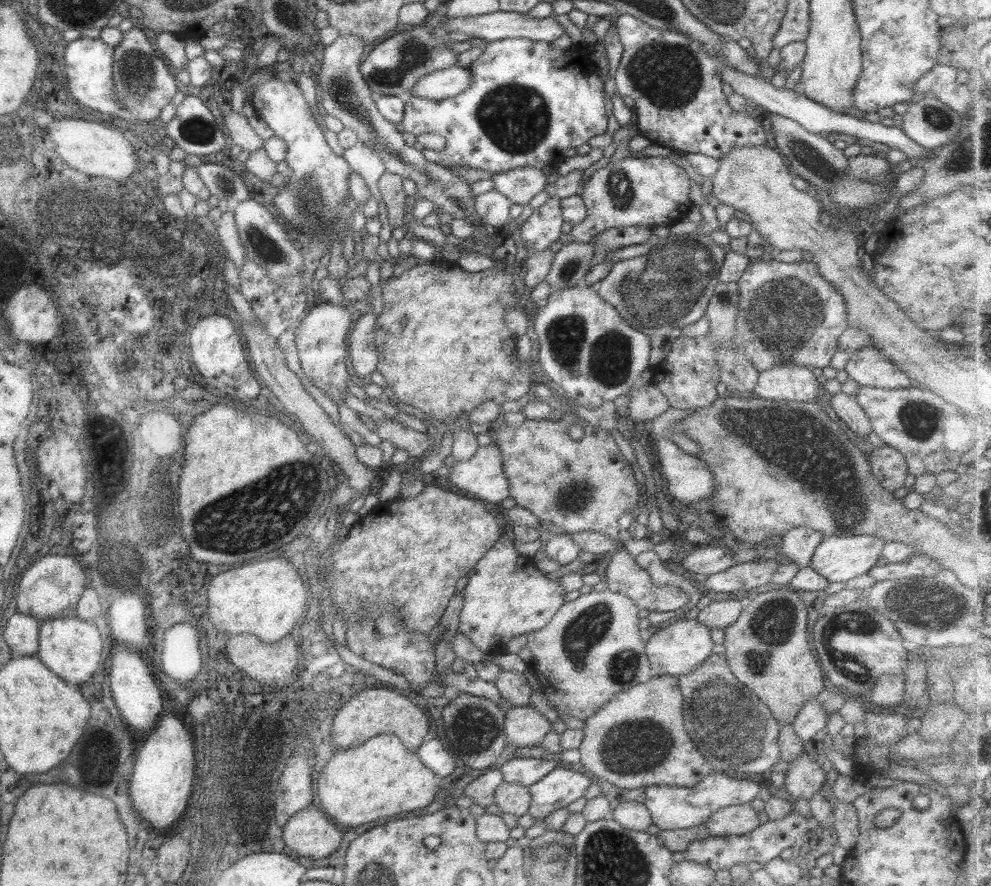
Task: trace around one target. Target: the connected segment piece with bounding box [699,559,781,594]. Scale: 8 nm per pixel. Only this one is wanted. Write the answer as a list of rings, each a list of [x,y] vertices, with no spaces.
[[[781,559],[761,560],[761,562],[743,562],[743,564],[735,564],[729,566],[726,570],[719,573],[707,575],[705,580],[699,584],[701,590],[709,590],[709,592],[719,592],[719,594],[727,594],[727,592],[739,592],[741,589],[756,590],[759,586],[768,586],[771,575],[777,570]]]

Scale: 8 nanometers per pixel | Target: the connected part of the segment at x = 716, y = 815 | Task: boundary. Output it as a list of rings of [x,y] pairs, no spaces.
[[[745,803],[717,809],[703,825],[711,837],[727,837],[747,834],[759,824],[759,813]]]

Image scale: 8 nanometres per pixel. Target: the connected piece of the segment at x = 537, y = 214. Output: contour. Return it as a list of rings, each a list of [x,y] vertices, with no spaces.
[[[549,197],[534,209],[527,220],[519,224],[521,242],[527,251],[539,252],[549,248],[551,242],[558,240],[561,234],[562,215],[559,198]]]

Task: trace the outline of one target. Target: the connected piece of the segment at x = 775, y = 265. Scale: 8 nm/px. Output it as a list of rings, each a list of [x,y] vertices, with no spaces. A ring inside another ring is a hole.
[[[767,255],[762,261],[748,263],[737,285],[737,312],[732,326],[730,344],[742,354],[757,372],[772,366],[789,364],[808,369],[825,368],[836,351],[837,335],[846,329],[844,298],[818,273],[808,257],[794,263],[774,261]]]

